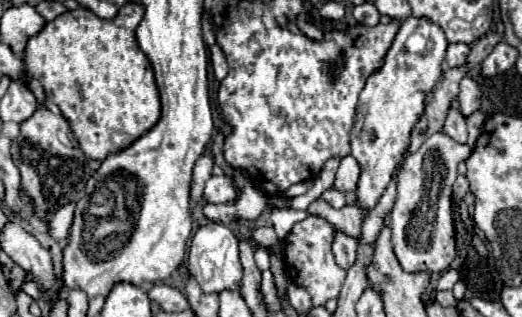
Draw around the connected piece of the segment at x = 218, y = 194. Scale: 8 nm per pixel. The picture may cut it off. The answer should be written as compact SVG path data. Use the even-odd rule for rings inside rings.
M224 174L222 176L210 176L210 180L206 182L206 188L204 188L204 198L210 204L234 202L236 190L232 186L232 180Z

